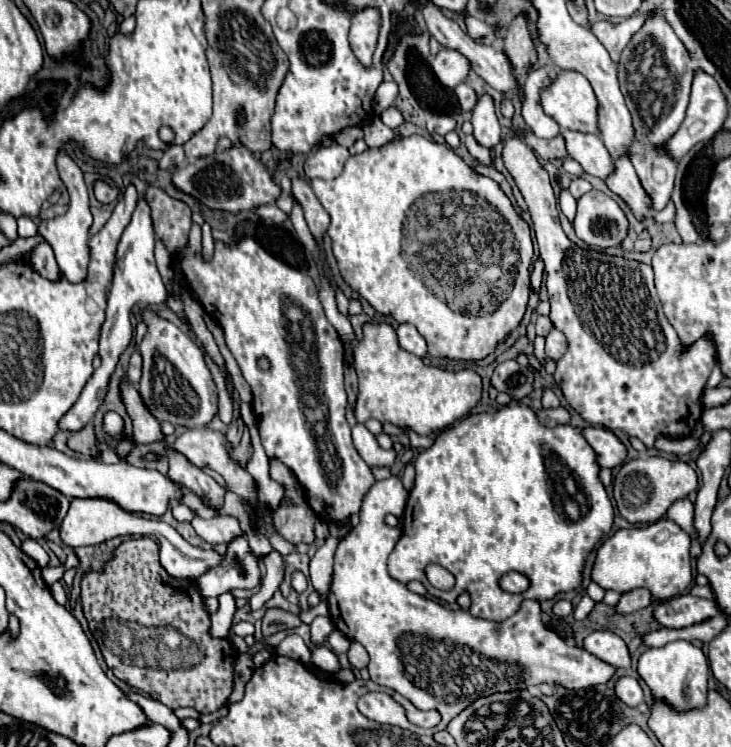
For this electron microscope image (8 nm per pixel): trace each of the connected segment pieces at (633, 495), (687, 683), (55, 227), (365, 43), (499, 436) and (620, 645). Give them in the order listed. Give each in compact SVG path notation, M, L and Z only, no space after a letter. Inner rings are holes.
M649 456L649 458L635 458L627 460L615 480L613 480L613 498L617 502L619 514L629 524L653 524L661 520L667 512L667 508L681 498L687 498L691 492L695 492L699 486L697 472L681 460L667 460L661 456Z
M687 640L669 642L663 648L649 648L639 658L639 676L647 682L655 698L663 698L671 702L677 710L691 710L695 706L703 706L707 698L707 678L709 666L701 648L693 646Z
M61 152L57 156L57 168L59 168L59 176L61 176L61 180L63 180L69 196L71 196L69 210L67 210L65 216L41 220L39 226L37 226L37 234L43 236L45 242L51 244L63 276L69 282L77 284L77 282L83 282L87 278L87 266L89 266L89 260L91 260L91 256L89 256L91 254L91 250L89 250L89 228L93 224L93 216L89 212L89 196L87 196L87 186L83 182L83 172L69 158L69 154Z
M361 8L349 14L351 18L351 32L349 32L349 42L351 48L355 50L355 56L367 66L371 66L371 56L377 46L377 36L379 36L379 10L377 8Z
M509 404L493 414L473 414L473 416L467 416L463 418L461 422L457 422L453 428L441 432L433 446L419 452L419 456L415 458L415 470L417 470L417 478L415 478L415 486L413 490L409 492L409 500L407 500L407 506L405 506L405 514L403 514L403 534L395 546L395 550L391 552L389 556L389 574L407 584L411 580L417 580L421 582L427 592L441 600L441 602L447 602L447 604L455 604L457 596L463 592L463 590L469 590L471 594L471 614L477 616L477 618L485 618L485 620L507 620L511 618L523 600L537 600L537 602L543 602L543 600L549 600L553 598L555 594L559 592L573 592L577 586L581 586L581 580L583 580L583 568L585 568L585 560L589 556L589 552L595 548L595 544L607 536L613 528L613 504L611 500L607 498L607 492L599 480L599 464L595 462L595 452L591 450L591 446L587 446L587 440L581 436L581 430L579 428L573 428L569 424L563 424L563 426L555 426L555 428L545 428L537 422L535 418L535 412L529 408L529 406L523 406L523 404ZM427 564L439 564L443 566L445 570L449 570L453 576L455 576L455 586L451 590L439 590L439 588L433 588L429 584L429 580L425 578L425 566ZM507 572L519 572L523 576L529 578L529 588L525 592L519 592L519 594L511 594L511 592L505 592L501 590L499 586L499 578Z
M607 630L591 632L583 640L583 648L589 654L593 654L595 658L599 658L599 660L603 660L615 668L627 668L631 664L627 644L613 632L607 632Z

